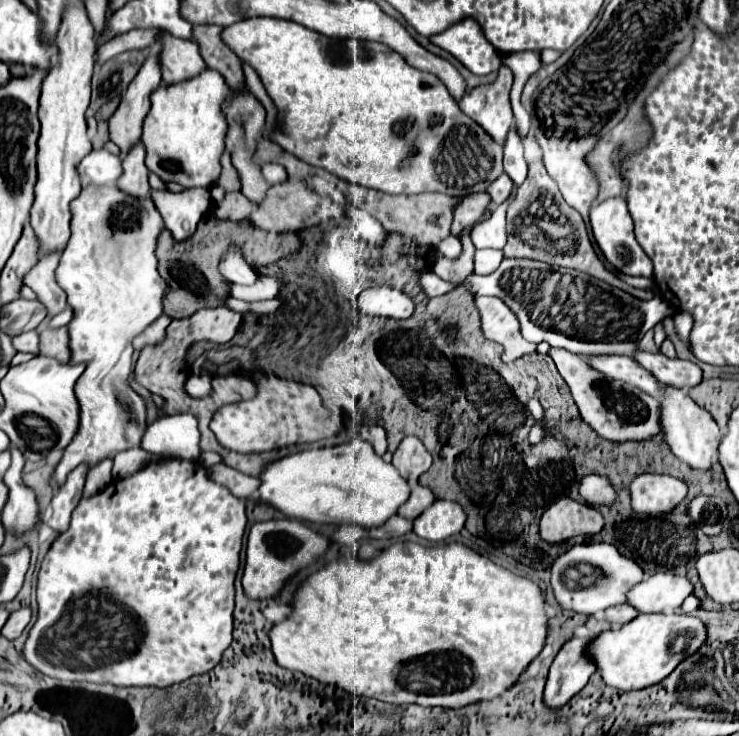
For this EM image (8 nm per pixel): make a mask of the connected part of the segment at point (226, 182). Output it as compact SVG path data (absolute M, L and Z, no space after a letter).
M228 152L222 156L222 174L220 174L216 186L224 186L226 190L232 190L232 188L238 190L238 188L240 188L240 186L238 186L238 174L236 174L236 170L232 170L232 166L230 166L230 156L228 156Z

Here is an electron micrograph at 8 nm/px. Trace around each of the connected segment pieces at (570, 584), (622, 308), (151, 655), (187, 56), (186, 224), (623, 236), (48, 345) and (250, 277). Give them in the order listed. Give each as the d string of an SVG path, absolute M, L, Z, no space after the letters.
M576 544L568 552L560 554L552 564L552 590L556 602L564 610L574 610L578 614L596 614L608 606L626 602L626 592L644 580L642 568L624 558L612 544Z
M504 258L500 268L488 276L470 274L466 280L454 284L436 276L432 270L416 270L418 284L428 298L444 296L458 286L464 286L474 296L488 294L504 300L510 310L518 316L522 326L522 336L530 342L546 340L550 346L566 348L574 354L620 354L634 358L640 366L648 368L660 382L676 388L696 386L702 380L702 370L688 360L672 360L664 354L650 354L640 350L640 340L648 328L652 328L660 320L660 312L664 318L672 312L672 306L662 298L654 300L638 300L636 296L614 288L602 280L596 280L588 274L568 270L568 268L548 268L548 264L540 264L540 260L530 258Z
M164 458L150 462L146 468L110 482L102 492L82 498L72 512L72 522L50 546L38 572L38 620L24 644L24 658L42 674L60 680L86 680L114 686L158 686L166 688L196 674L210 672L232 642L232 610L234 610L234 578L240 566L240 548L246 528L246 504L226 486L216 484L200 462Z
M164 32L158 38L158 42L162 44L160 50L160 56L164 56L162 82L166 86L186 82L206 70L206 64L198 52L198 44L192 44L188 40L176 40L168 32Z
M190 188L184 192L152 192L156 208L160 208L164 226L172 232L174 240L188 240L204 216L210 210L210 192L206 188Z
M614 196L614 198L608 198L608 200L600 202L600 204L596 204L590 210L590 224L592 224L592 232L594 232L594 238L596 238L598 246L600 246L600 250L604 252L606 260L614 268L618 268L620 272L630 274L630 276L652 278L652 260L644 254L640 244L636 244L634 220L630 216L628 200L624 196Z
M46 328L40 332L40 354L52 356L62 364L70 362L70 348L68 348L68 330L62 328Z
M232 248L224 254L222 262L220 262L220 272L226 280L236 282L236 284L254 284L258 274L244 262L242 254L238 248Z

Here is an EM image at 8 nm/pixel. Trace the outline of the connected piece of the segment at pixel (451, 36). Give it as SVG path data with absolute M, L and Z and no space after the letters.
M460 20L430 40L450 52L474 74L490 74L498 70L498 50L486 42L484 32L476 26L476 20Z

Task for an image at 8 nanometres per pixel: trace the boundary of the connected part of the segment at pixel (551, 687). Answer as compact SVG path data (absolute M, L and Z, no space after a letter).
M588 638L568 640L554 658L544 688L544 706L548 710L558 710L568 704L596 672L596 666L584 656L584 644L588 644Z

